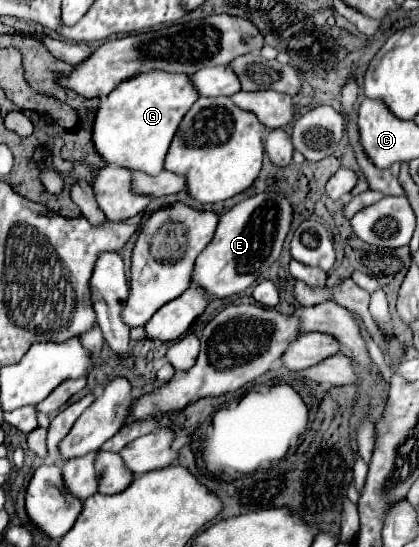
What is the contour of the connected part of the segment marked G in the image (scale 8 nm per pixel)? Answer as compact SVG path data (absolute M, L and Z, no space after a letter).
M149 72L125 80L99 102L91 132L93 146L107 164L157 176L163 170L163 156L167 156L167 148L171 144L171 136L175 136L179 120L197 98L199 96L195 96L189 76L183 74Z

